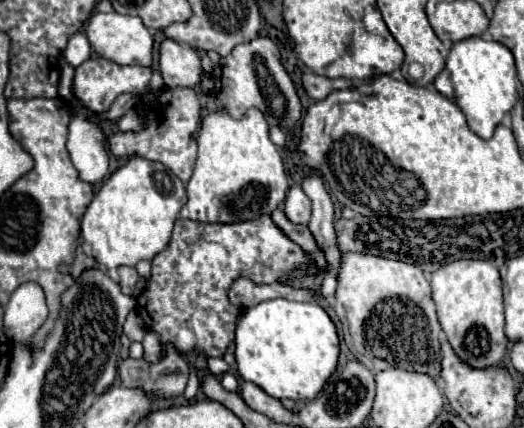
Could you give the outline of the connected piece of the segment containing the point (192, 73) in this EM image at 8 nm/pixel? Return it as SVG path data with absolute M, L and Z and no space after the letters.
M166 37L160 43L158 51L160 51L158 69L166 89L196 87L200 83L200 77L202 77L200 57L192 47L176 43Z

